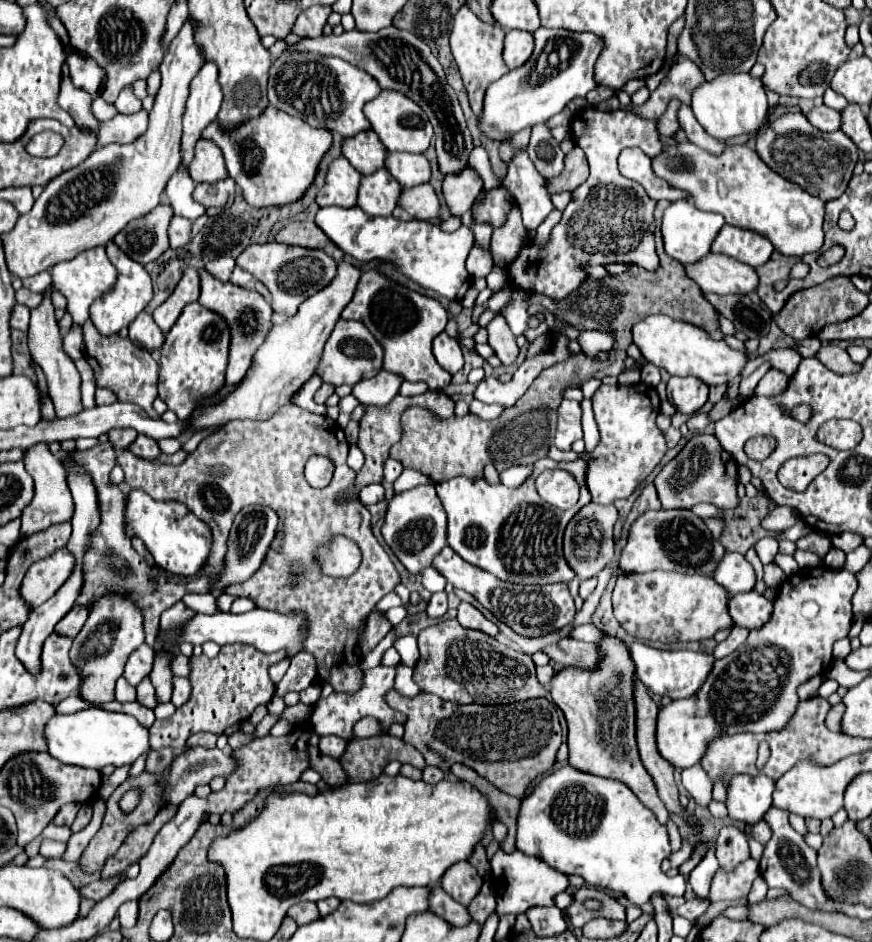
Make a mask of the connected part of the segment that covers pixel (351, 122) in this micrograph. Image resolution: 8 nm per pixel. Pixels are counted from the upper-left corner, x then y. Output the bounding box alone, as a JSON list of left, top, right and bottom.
[268,49,380,137]

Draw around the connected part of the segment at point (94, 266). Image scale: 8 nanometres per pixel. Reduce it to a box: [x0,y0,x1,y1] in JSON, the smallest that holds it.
[50,247,116,325]

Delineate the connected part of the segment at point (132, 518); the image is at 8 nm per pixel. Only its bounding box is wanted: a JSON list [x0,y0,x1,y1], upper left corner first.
[124,489,210,577]

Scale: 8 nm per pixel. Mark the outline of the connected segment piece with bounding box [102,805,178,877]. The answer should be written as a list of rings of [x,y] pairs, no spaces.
[[[162,807],[160,813],[156,815],[156,819],[152,823],[146,823],[142,827],[138,827],[124,843],[122,847],[116,851],[114,857],[110,857],[102,869],[102,877],[112,877],[118,871],[124,871],[128,865],[140,861],[140,857],[150,849],[156,833],[162,829],[162,825],[166,825],[174,815],[176,815],[178,807]]]

